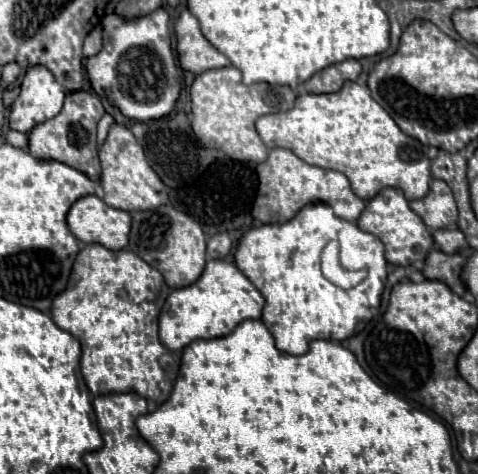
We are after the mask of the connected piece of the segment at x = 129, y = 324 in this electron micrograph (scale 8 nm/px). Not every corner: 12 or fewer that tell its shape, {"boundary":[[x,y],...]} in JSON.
{"boundary":[[90,243],[52,301],[92,395],[164,403],[164,279]]}

